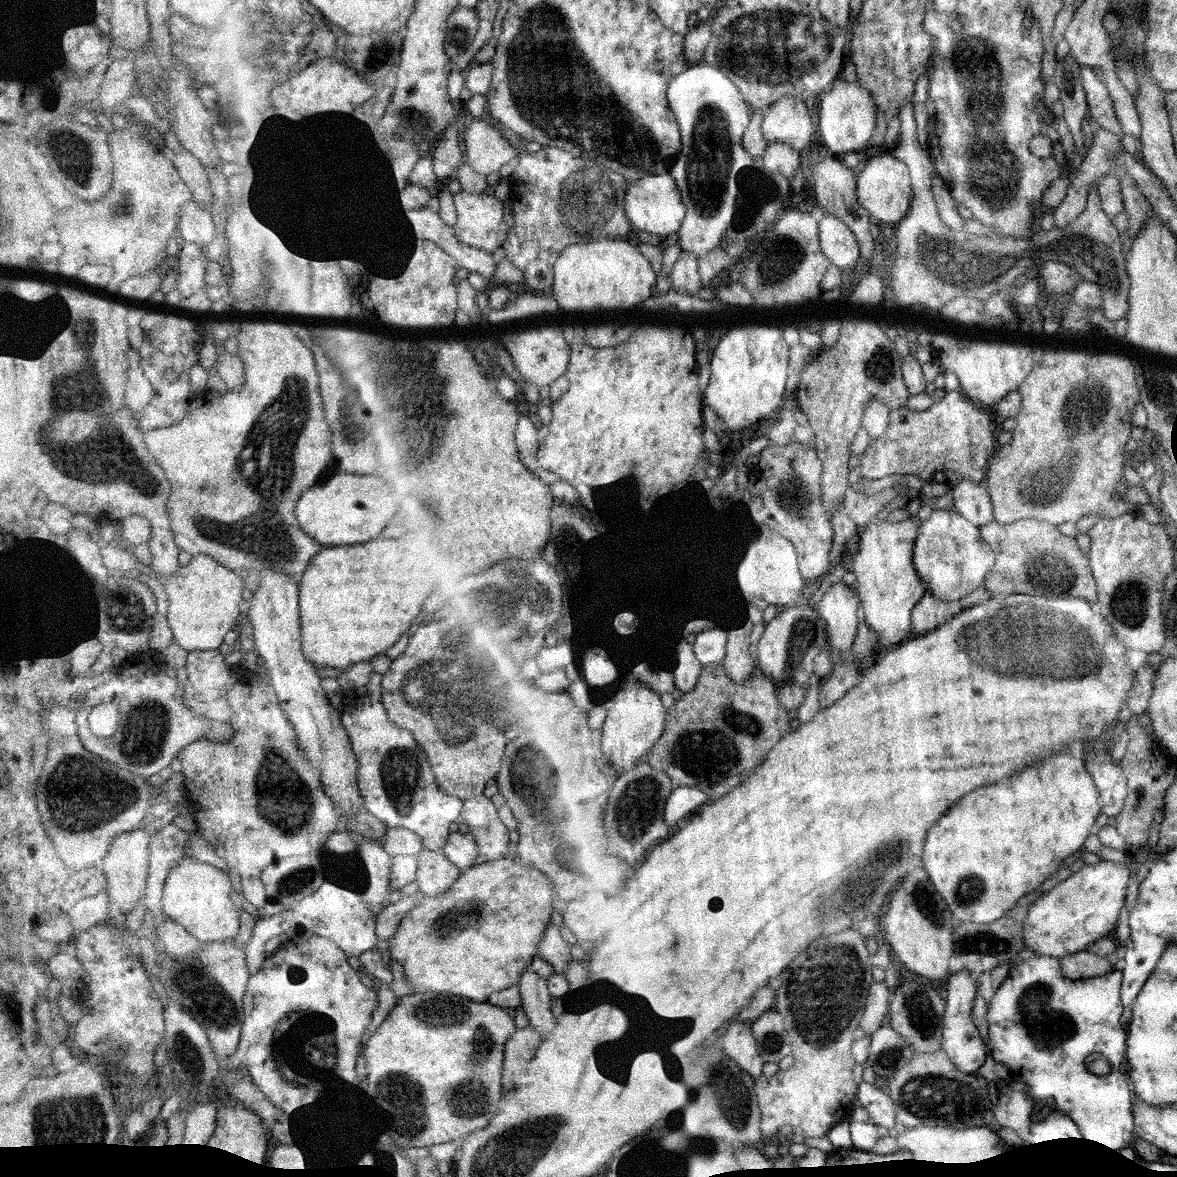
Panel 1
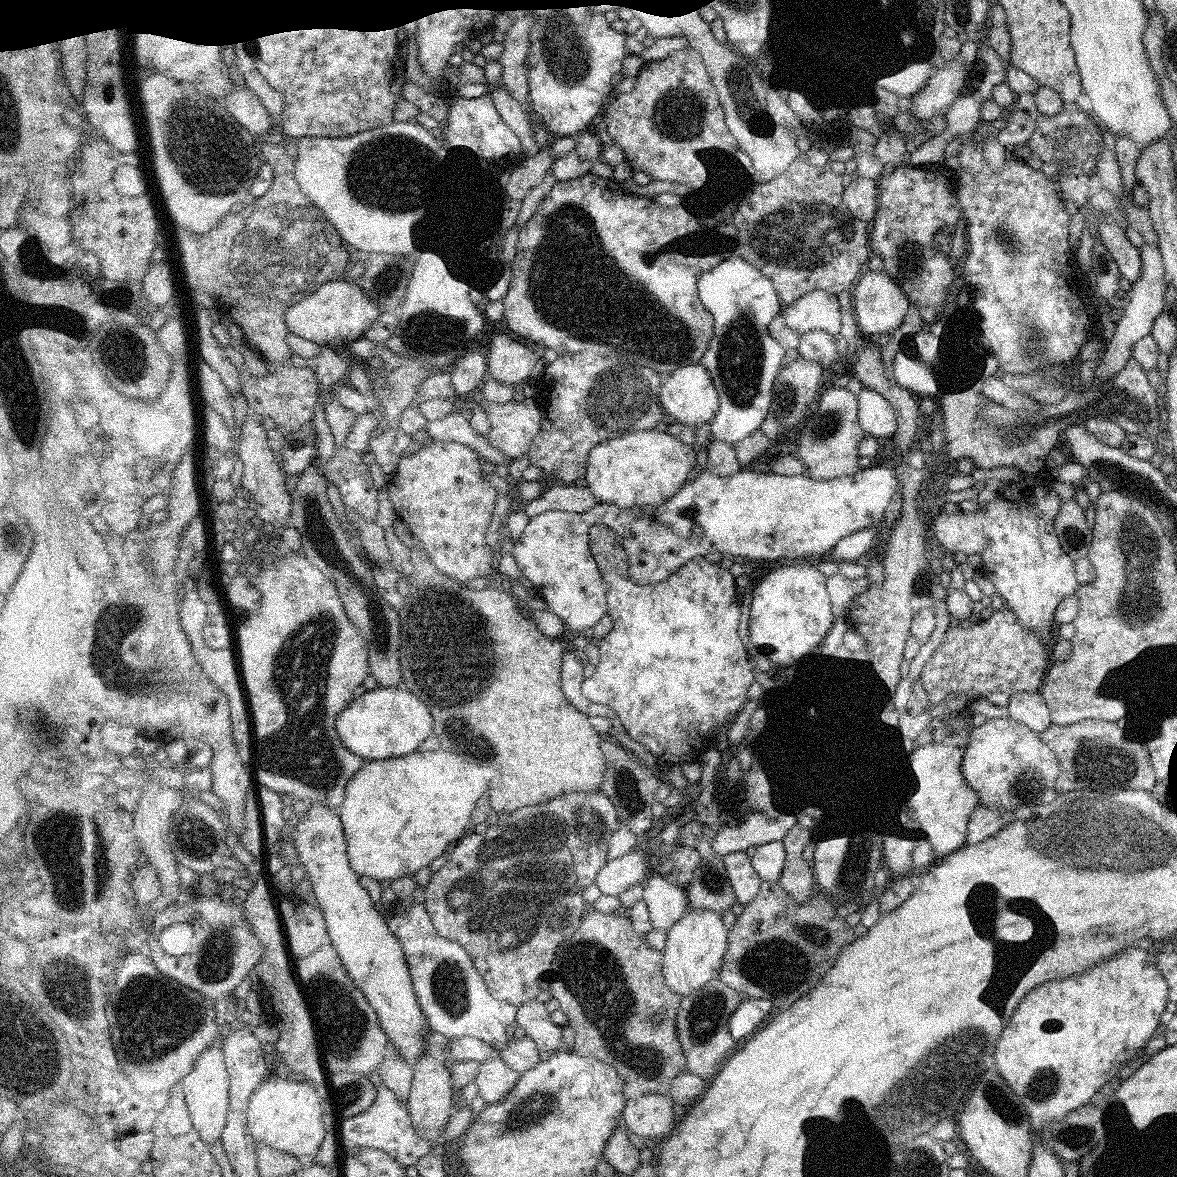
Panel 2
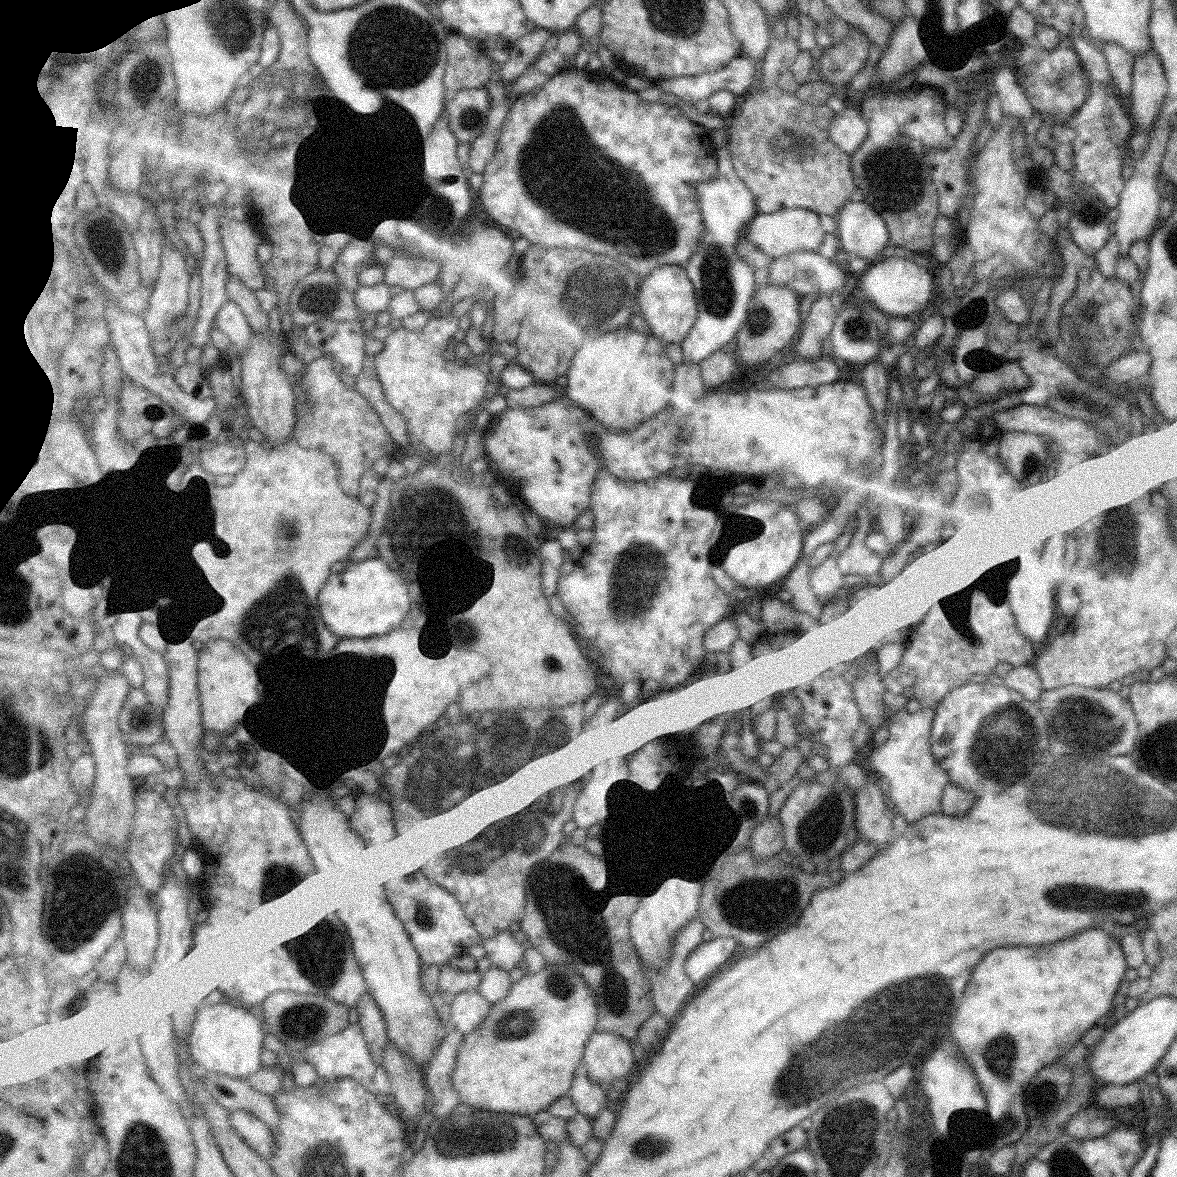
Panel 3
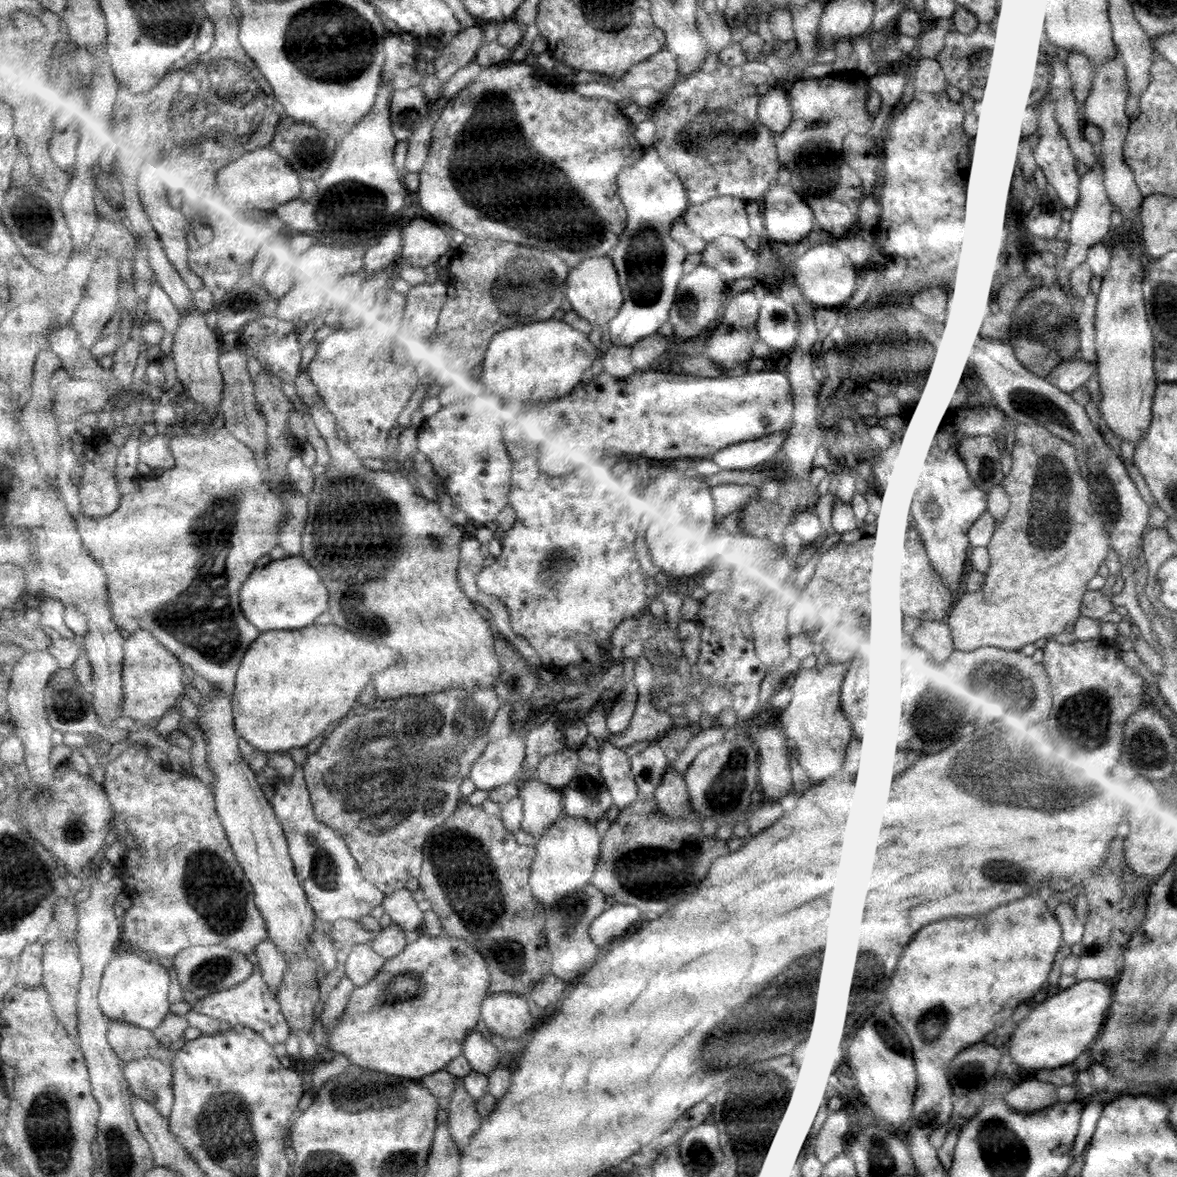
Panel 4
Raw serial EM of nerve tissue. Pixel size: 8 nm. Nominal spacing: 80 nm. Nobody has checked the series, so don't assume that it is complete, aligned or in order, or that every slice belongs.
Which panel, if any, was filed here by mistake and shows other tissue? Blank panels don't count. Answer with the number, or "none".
none

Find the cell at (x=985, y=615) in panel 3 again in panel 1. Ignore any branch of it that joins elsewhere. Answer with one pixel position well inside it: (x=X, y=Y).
(x=952, y=441)

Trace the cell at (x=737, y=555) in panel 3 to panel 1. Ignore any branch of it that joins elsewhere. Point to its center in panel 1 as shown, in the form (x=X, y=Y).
(x=750, y=376)

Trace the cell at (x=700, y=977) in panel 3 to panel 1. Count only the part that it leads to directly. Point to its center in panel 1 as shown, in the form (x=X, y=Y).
(x=683, y=802)

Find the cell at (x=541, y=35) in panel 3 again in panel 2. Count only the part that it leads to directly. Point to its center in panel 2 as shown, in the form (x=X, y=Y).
(x=529, y=176)

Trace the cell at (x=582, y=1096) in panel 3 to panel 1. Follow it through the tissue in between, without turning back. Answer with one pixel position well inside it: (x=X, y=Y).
(x=557, y=952)

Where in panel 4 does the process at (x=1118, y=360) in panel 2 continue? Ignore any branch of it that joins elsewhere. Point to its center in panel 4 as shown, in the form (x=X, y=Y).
(x=1090, y=222)

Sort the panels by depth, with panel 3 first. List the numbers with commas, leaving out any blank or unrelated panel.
3, 4, 2, 1

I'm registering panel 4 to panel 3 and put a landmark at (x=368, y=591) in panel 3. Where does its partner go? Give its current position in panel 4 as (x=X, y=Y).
(x=291, y=586)

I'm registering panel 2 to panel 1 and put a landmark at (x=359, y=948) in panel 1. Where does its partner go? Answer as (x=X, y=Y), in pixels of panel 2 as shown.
(x=417, y=1155)

